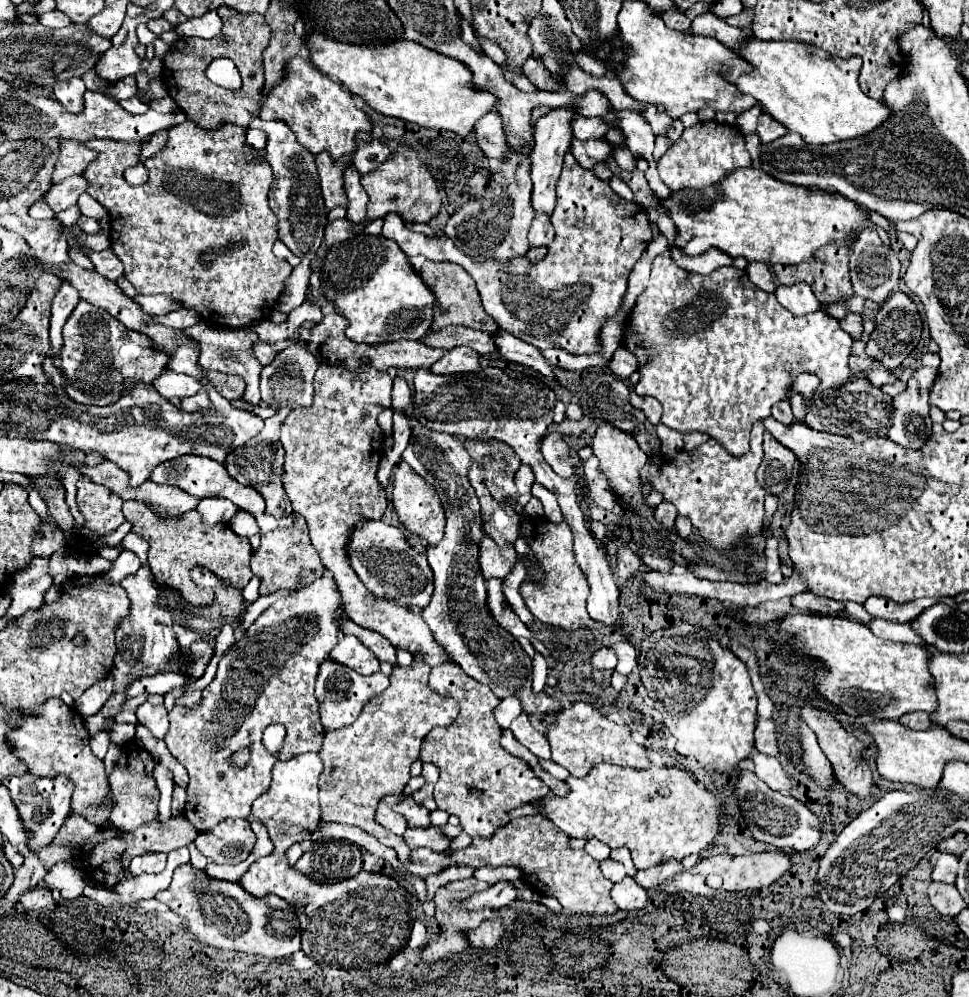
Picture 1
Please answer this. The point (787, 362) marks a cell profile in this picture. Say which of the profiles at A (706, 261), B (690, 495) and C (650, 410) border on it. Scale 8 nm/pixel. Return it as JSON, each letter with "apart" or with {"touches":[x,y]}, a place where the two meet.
{"A":{"touches":[691,270]},"B":{"touches":[729,450]},"C":{"touches":[650,396]}}

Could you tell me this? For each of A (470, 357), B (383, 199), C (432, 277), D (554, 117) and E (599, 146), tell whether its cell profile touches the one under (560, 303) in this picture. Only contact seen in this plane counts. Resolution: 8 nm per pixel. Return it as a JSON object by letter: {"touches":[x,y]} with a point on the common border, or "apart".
{"A":"apart","B":{"touches":[397,213]},"C":{"touches":[474,282]},"D":{"touches":[556,182]},"E":{"touches":[579,162]}}

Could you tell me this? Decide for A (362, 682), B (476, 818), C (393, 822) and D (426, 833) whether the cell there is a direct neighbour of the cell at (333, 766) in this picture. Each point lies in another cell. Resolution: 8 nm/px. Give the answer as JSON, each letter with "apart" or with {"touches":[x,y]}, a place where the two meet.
{"A":{"touches":[361,710]},"B":{"touches":[443,697]},"C":{"touches":[380,822]},"D":{"touches":[406,843]}}

